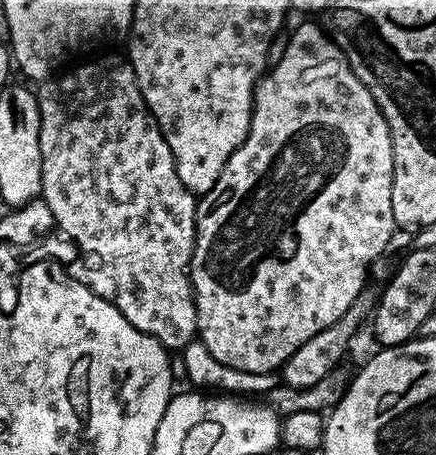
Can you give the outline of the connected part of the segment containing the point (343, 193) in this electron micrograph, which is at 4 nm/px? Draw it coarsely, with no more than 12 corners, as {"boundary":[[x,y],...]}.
{"boundary":[[307,19],[195,206],[197,340],[282,370],[397,233],[393,139]]}

